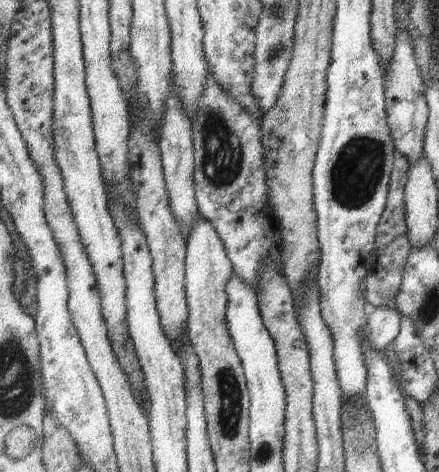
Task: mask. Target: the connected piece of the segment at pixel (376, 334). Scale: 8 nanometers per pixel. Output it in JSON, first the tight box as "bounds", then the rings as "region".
{"bounds":[362,306,401,351],"region":[[[387,306],[369,307],[366,315],[366,324],[362,329],[365,337],[374,350],[384,351],[398,334],[401,317],[396,309]]]}

